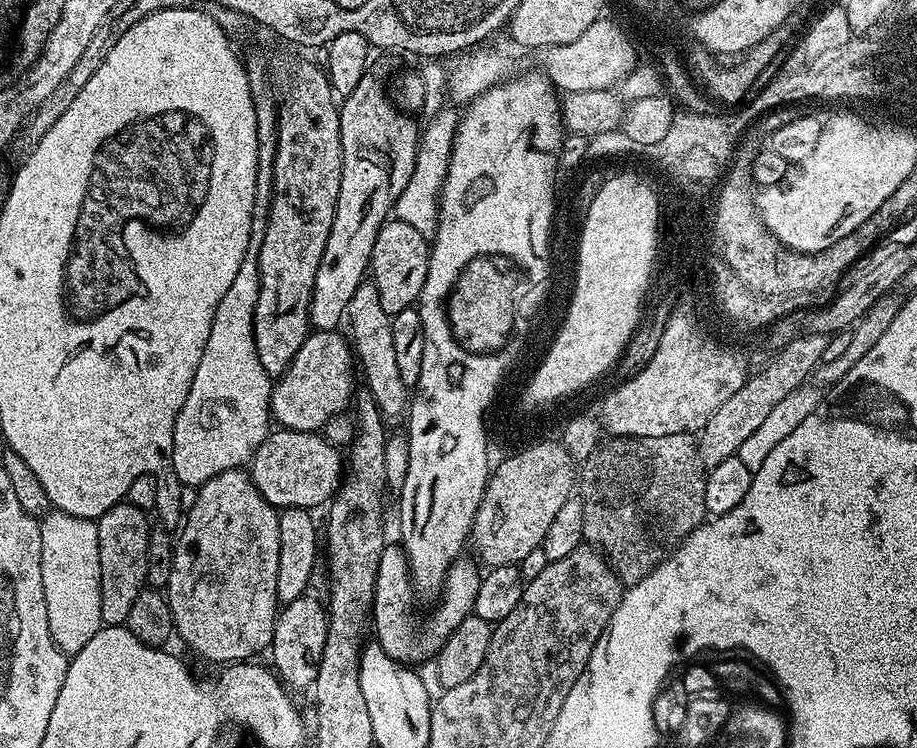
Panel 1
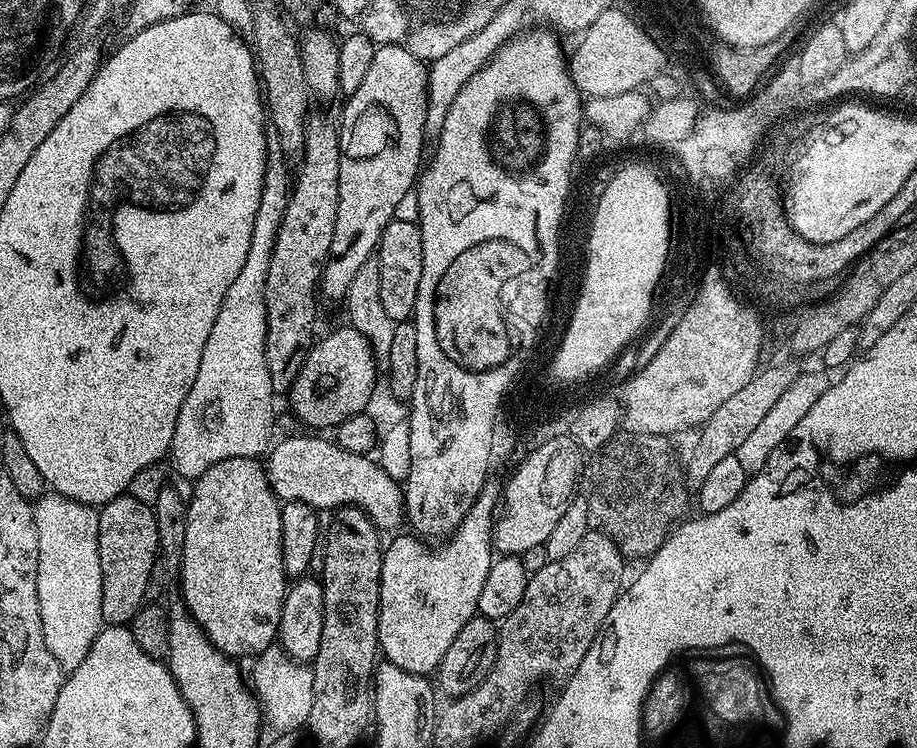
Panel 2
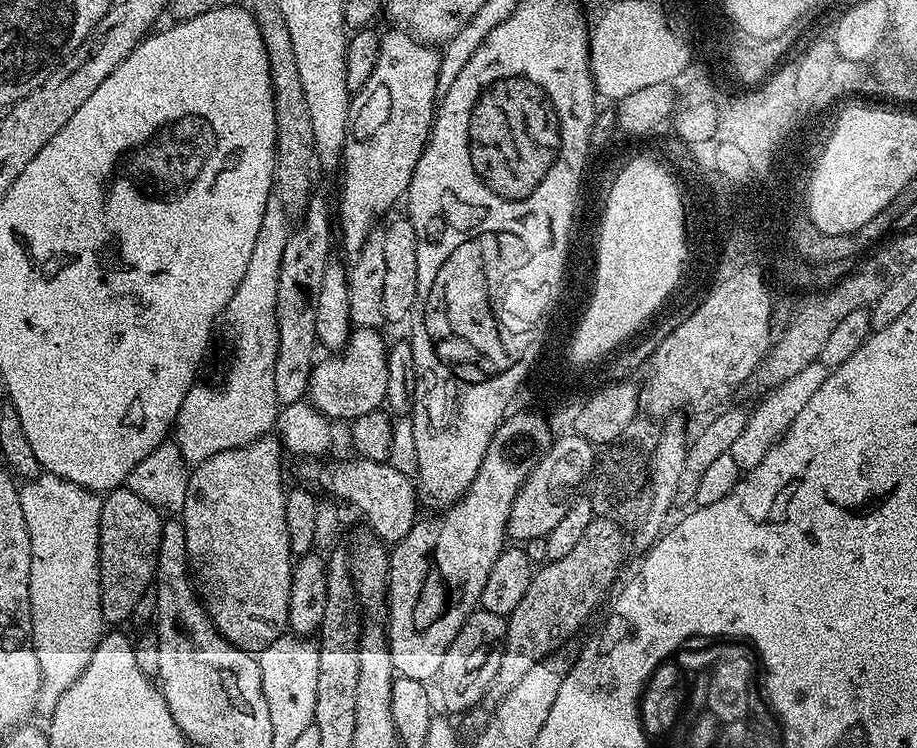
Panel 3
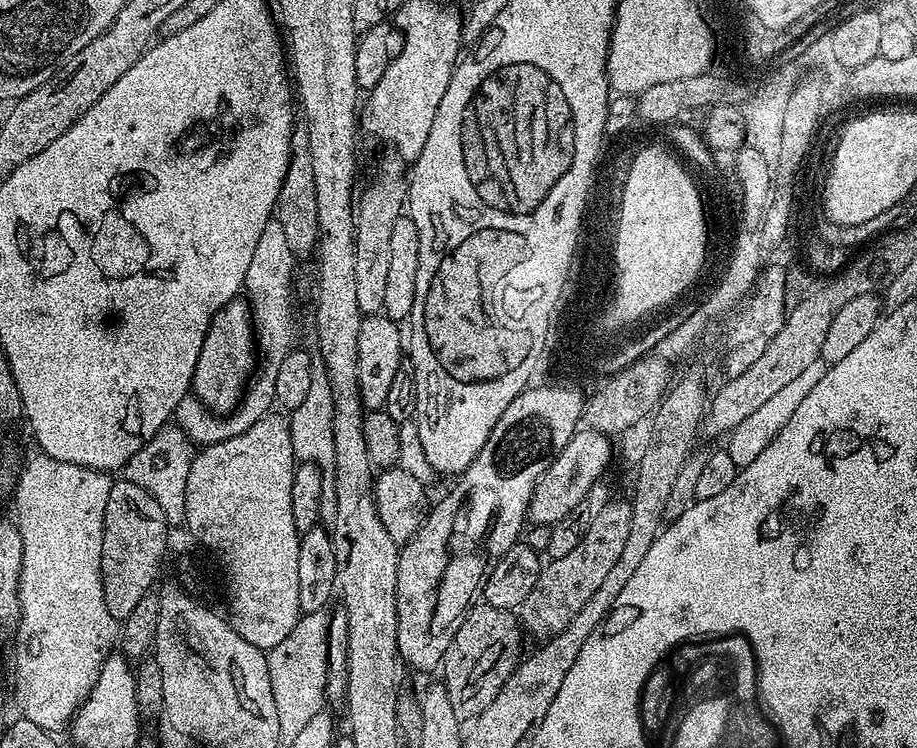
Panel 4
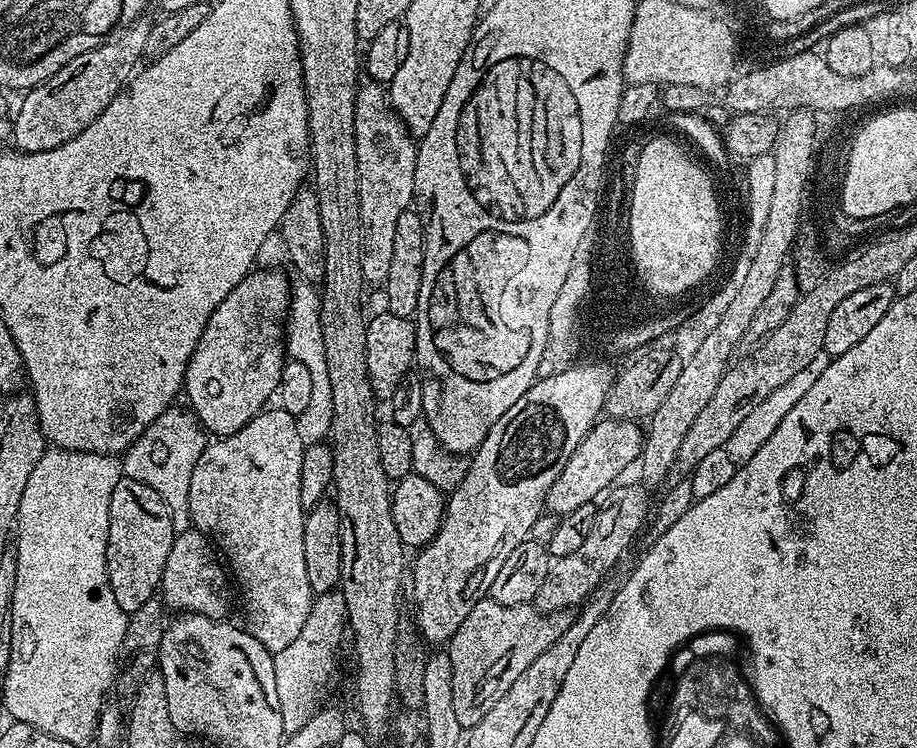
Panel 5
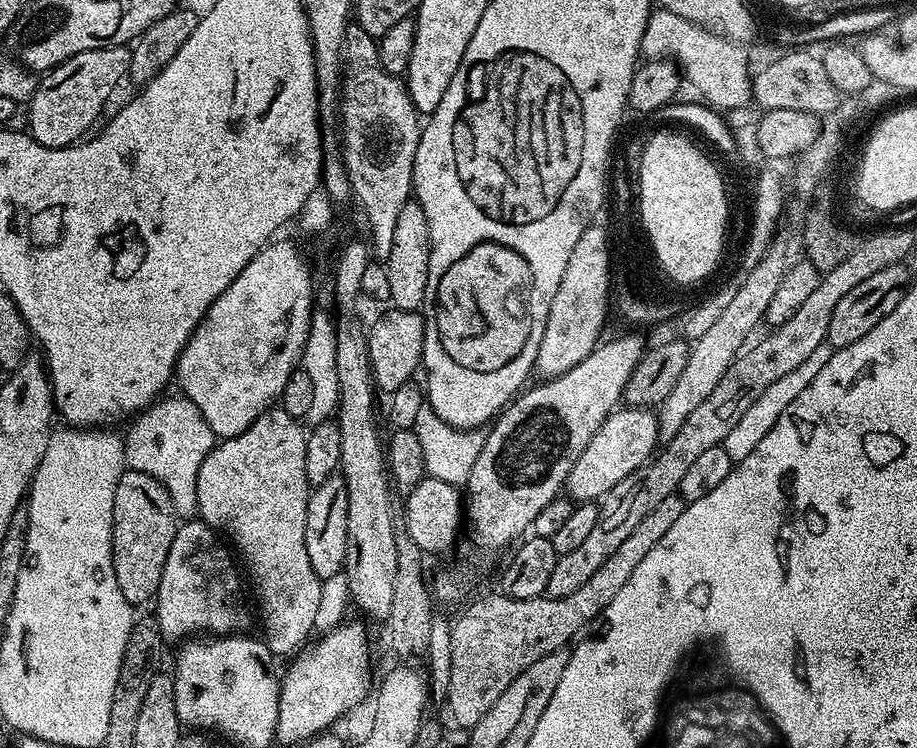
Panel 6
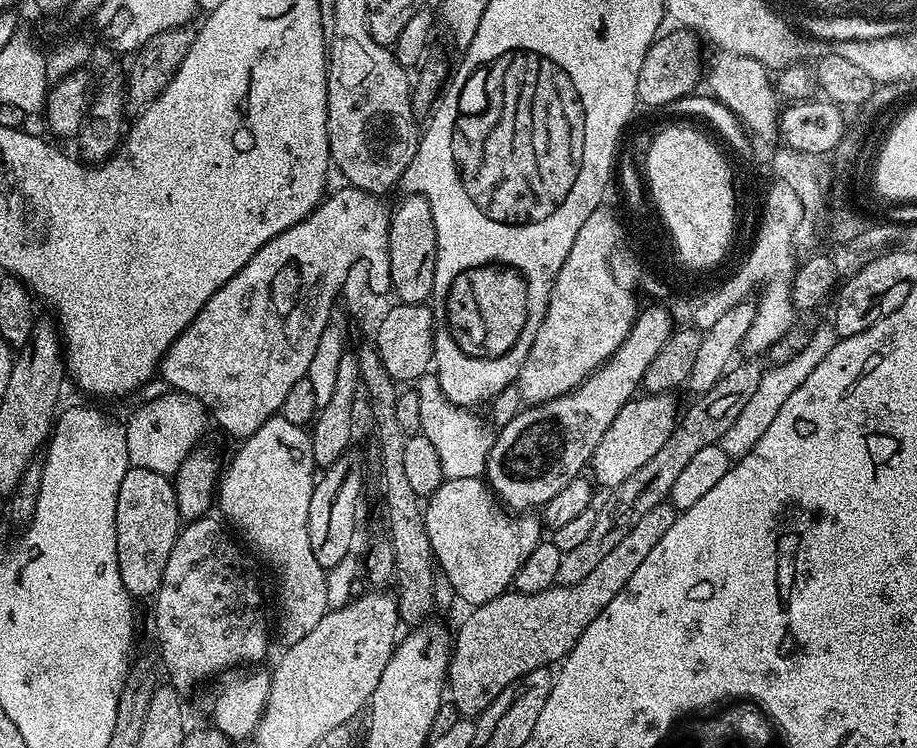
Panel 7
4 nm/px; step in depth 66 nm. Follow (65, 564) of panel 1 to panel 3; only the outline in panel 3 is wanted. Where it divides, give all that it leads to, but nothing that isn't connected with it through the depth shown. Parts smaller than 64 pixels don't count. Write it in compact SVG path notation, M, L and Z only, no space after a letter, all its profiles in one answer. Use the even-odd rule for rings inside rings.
M41 474L20 488L30 534L32 642L42 666L44 688L59 698L86 670L106 632L100 613L100 515L102 500L89 488Z

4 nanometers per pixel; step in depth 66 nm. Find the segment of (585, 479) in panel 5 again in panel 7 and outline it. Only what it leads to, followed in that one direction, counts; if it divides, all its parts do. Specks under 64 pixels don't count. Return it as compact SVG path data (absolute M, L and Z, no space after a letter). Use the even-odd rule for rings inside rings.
M640 394L618 410L618 418L610 422L610 430L602 434L602 442L598 442L598 450L592 455L590 476L599 487L601 484L605 490L617 488L638 470L638 466L650 462L650 458L662 450L666 438L670 438L678 423L676 398L672 394Z

